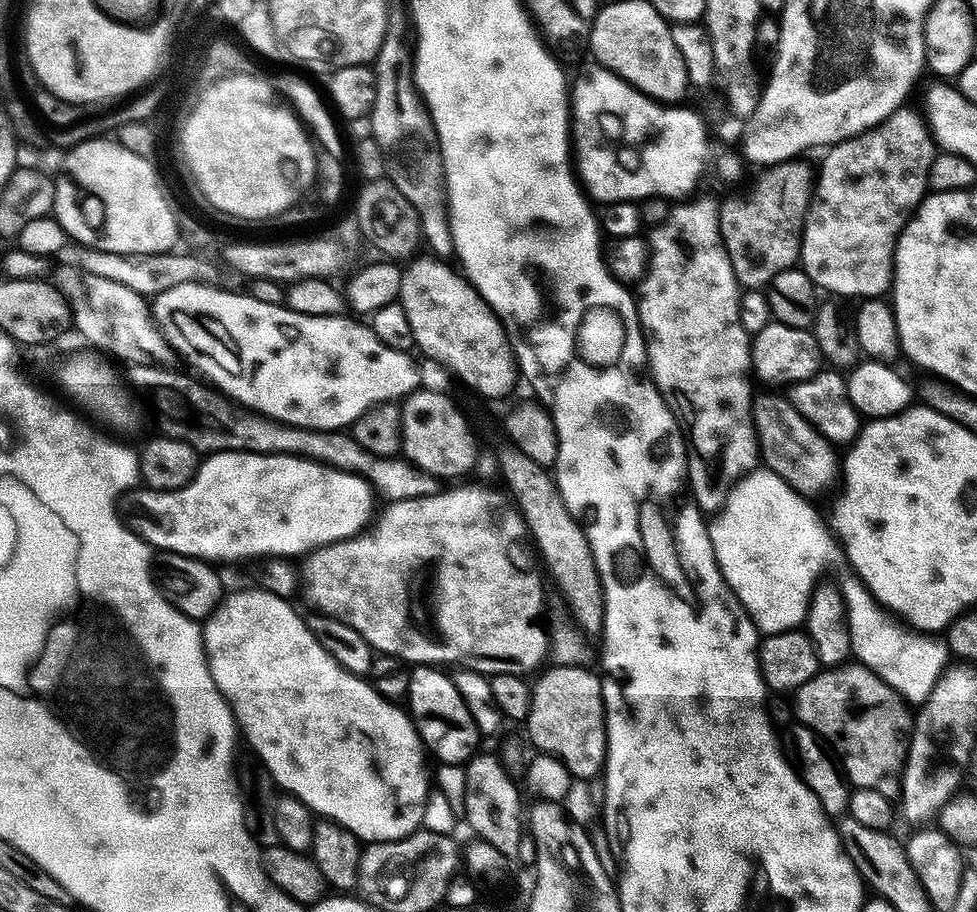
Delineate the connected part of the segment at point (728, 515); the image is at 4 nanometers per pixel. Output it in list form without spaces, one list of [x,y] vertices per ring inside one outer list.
[[[760,466],[732,487],[732,493],[713,519],[717,520],[708,524],[710,542],[714,546],[722,578],[726,578],[738,602],[742,602],[746,614],[750,614],[757,633],[764,636],[799,629],[807,621],[812,592],[822,580],[820,575],[827,568],[834,567],[836,559],[841,559],[839,543],[829,532],[825,521],[816,520],[816,512],[808,504],[811,503],[786,482],[782,482],[778,474]]]

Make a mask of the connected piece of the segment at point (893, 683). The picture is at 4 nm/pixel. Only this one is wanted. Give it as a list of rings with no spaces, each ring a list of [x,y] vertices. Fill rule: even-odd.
[[[848,574],[842,585],[844,605],[848,611],[848,629],[852,643],[852,656],[865,664],[871,672],[893,689],[901,700],[912,706],[923,704],[932,693],[938,678],[950,664],[947,643],[928,634],[921,634],[901,626],[868,593],[855,574]],[[900,627],[900,628],[899,628]]]

